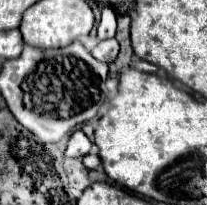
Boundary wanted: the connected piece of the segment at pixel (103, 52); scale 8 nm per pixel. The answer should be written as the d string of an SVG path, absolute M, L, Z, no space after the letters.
M115 38L106 39L100 41L94 49L92 49L92 55L104 63L112 63L116 57L118 57L118 47L120 47L118 41Z

